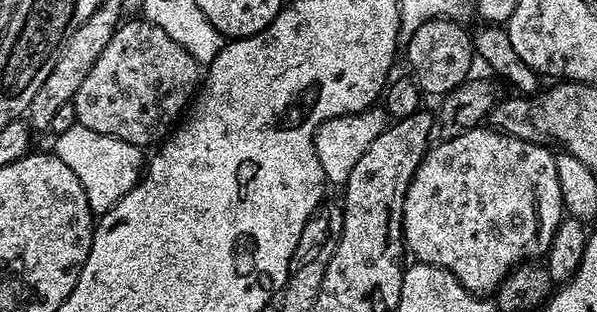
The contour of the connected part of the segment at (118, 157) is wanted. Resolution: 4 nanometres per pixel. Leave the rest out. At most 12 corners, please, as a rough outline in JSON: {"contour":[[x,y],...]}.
{"contour":[[79,123],[54,151],[93,214],[140,181],[142,148]]}

